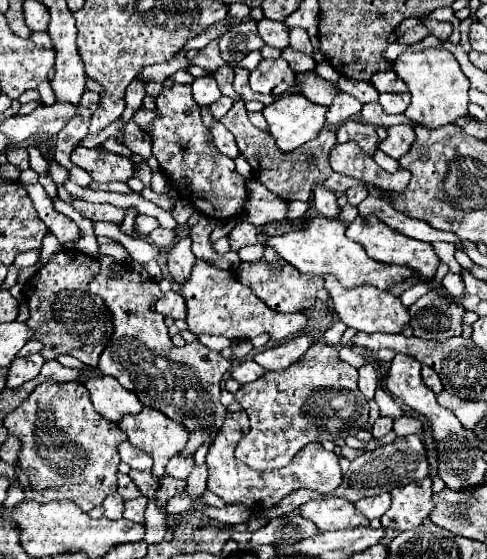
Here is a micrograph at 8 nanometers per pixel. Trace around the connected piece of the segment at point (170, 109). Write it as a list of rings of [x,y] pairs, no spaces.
[[[174,84],[164,88],[156,98],[156,106],[160,110],[160,122],[152,126],[152,154],[164,168],[164,174],[170,182],[178,182],[180,178],[190,180],[190,198],[196,210],[210,218],[230,218],[238,216],[244,210],[246,186],[244,178],[234,172],[234,160],[220,154],[212,144],[210,130],[202,124],[200,108],[192,98],[190,84]]]

